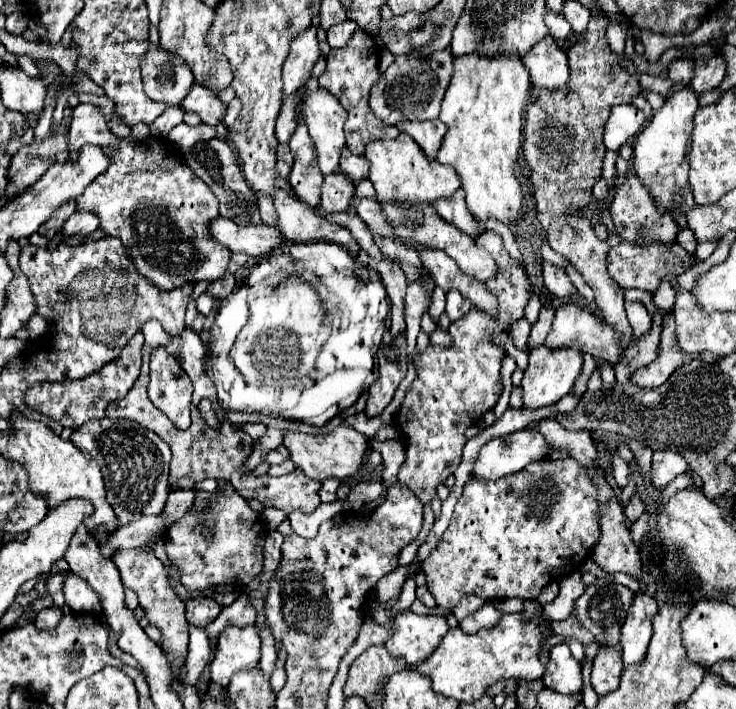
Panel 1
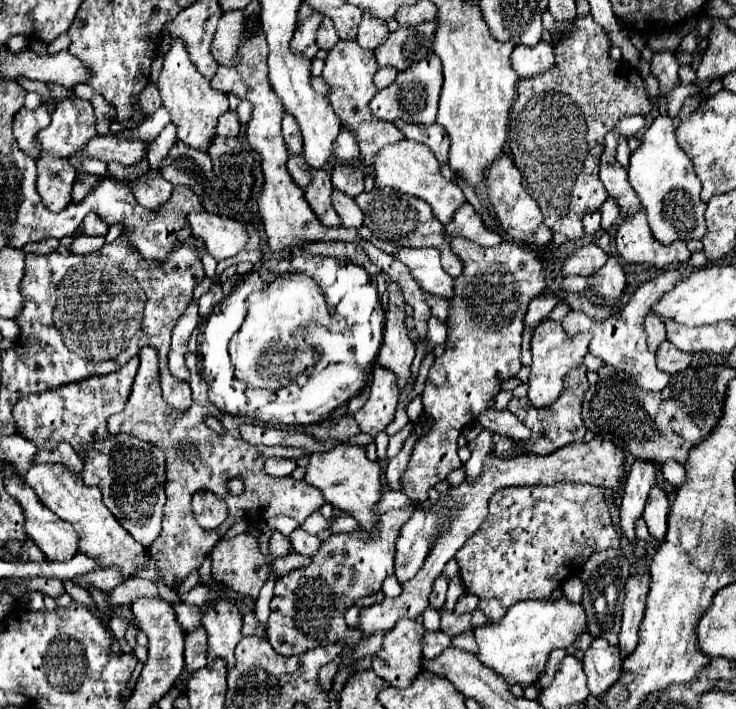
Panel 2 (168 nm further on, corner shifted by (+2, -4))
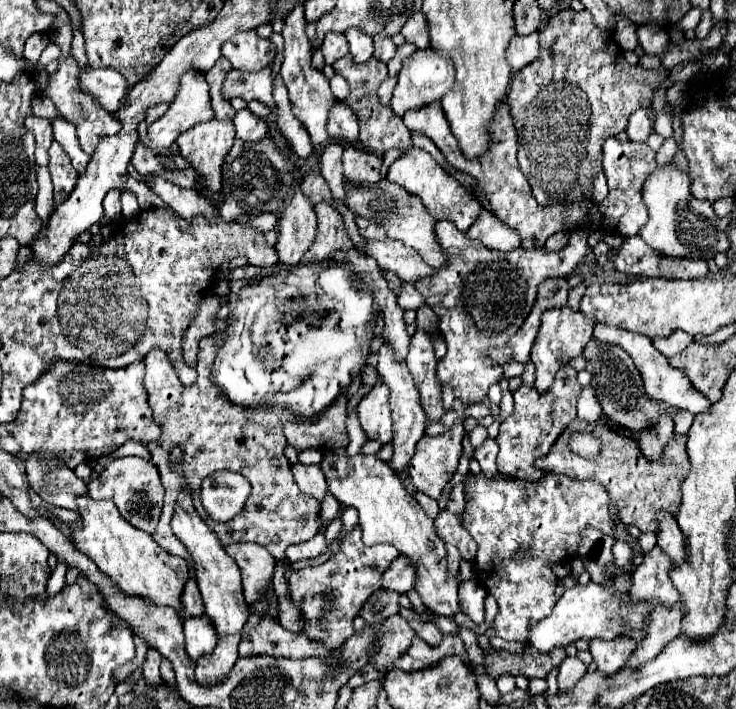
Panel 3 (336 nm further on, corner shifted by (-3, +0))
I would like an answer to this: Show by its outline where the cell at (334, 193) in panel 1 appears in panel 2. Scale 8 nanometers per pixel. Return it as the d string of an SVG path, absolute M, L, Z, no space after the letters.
M337 165L331 173L333 189L349 197L357 197L363 191L363 171L353 165Z

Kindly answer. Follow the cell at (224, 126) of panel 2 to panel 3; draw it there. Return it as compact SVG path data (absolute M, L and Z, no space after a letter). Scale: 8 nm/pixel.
M242 109L234 117L236 137L242 141L262 141L268 137L268 121L252 115L248 109Z

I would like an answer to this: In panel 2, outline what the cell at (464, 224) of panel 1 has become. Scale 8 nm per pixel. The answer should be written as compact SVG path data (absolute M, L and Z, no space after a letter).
M463 203L453 219L445 225L445 231L449 237L465 237L481 247L489 247L489 245L499 245L501 243L501 237L493 231L489 231L483 221L479 219L479 215L475 213L473 205L471 203Z

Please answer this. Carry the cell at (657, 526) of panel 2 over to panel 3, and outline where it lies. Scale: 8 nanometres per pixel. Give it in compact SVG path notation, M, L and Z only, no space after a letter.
M660 513L658 515L658 547L662 547L666 551L668 557L672 557L674 563L682 565L682 561L686 561L686 553L684 553L684 537L682 531L676 523L674 517L670 517L668 513Z

